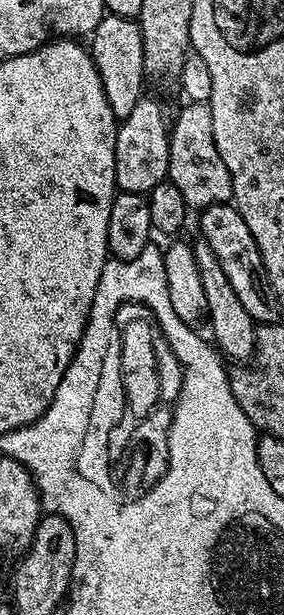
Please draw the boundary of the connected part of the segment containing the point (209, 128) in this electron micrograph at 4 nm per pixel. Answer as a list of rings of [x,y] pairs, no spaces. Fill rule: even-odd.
[[[208,102],[184,103],[185,107],[177,114],[177,119],[172,119],[169,131],[169,177],[168,181],[179,188],[183,195],[186,207],[204,208],[213,206],[217,202],[229,202],[233,197],[231,188],[231,176],[227,172],[227,164],[223,164],[223,156],[219,156],[219,148],[215,148],[213,139],[213,121],[211,120],[211,108]]]

